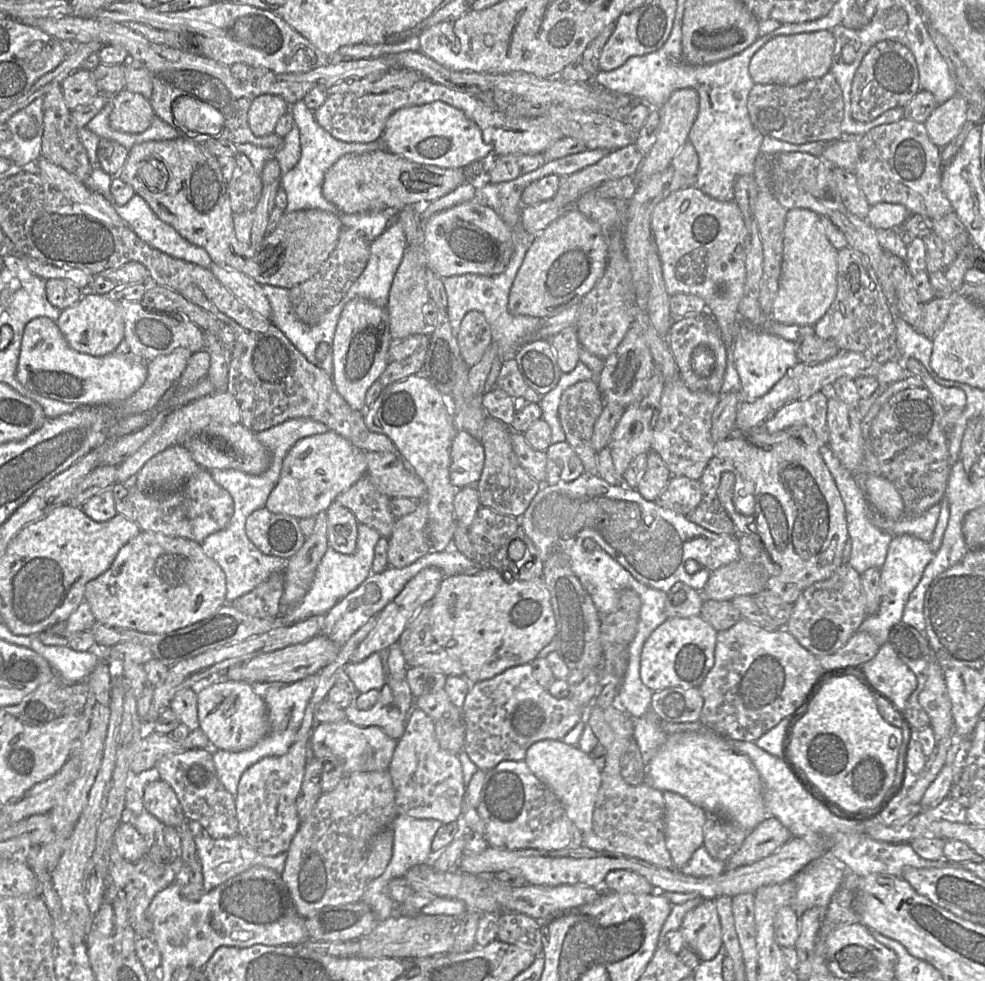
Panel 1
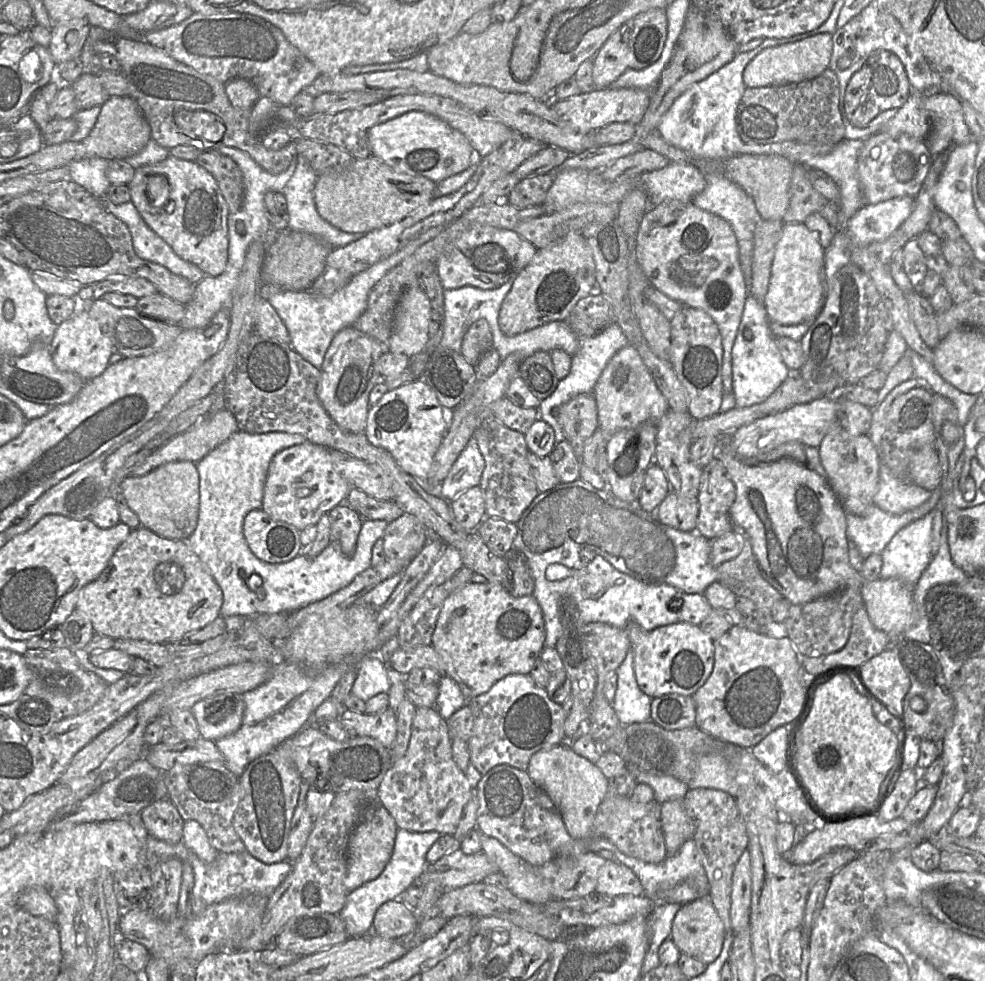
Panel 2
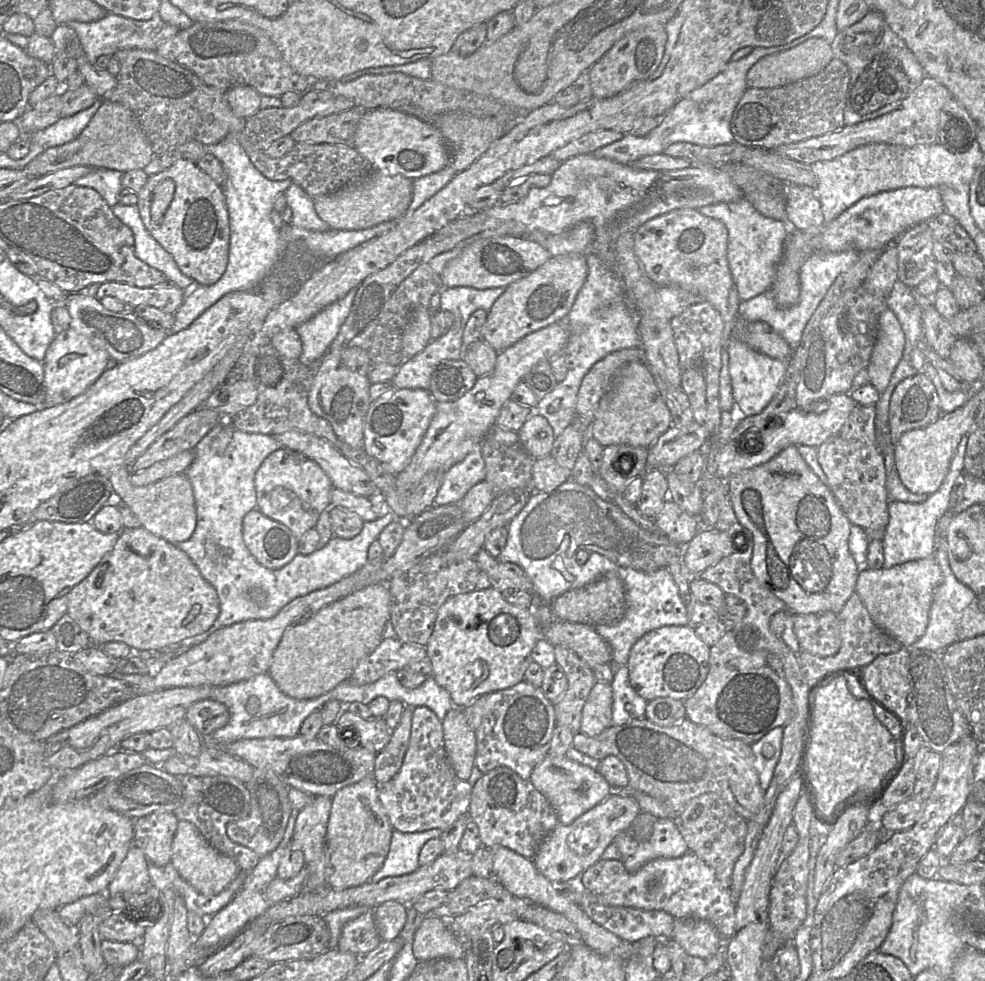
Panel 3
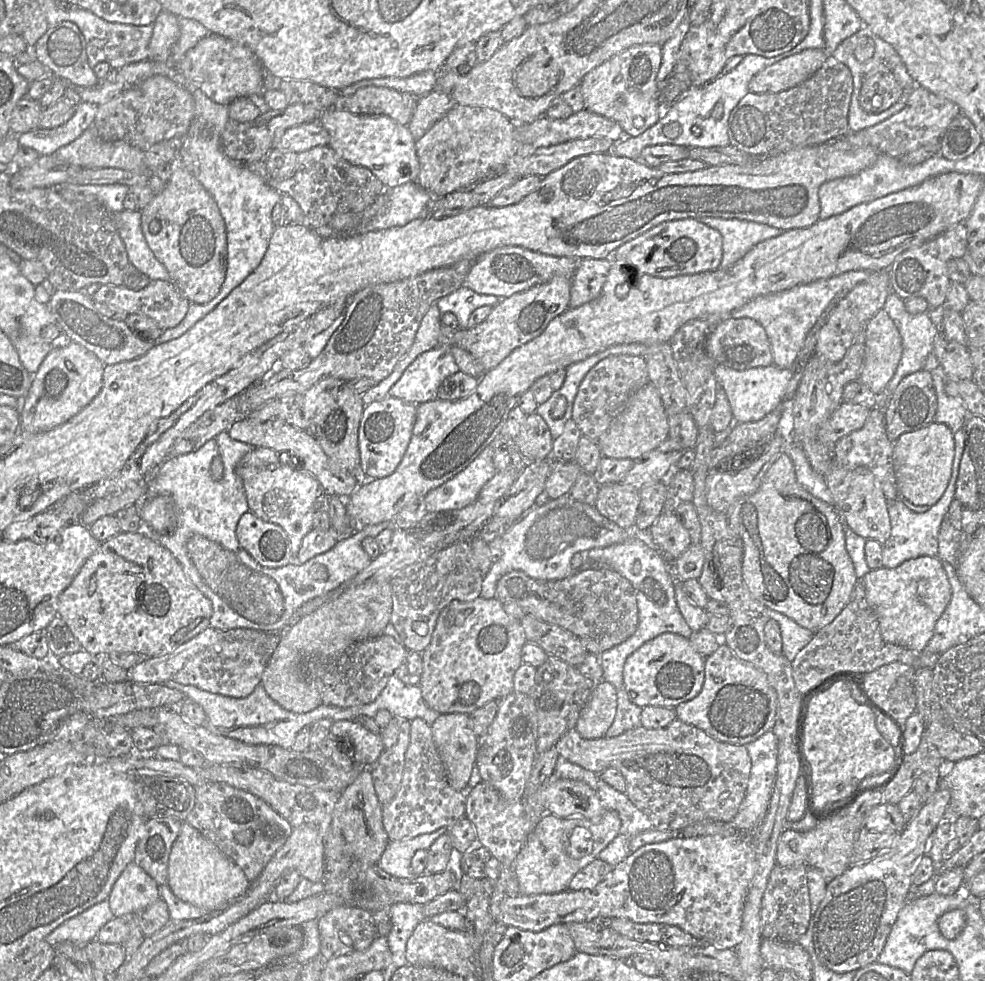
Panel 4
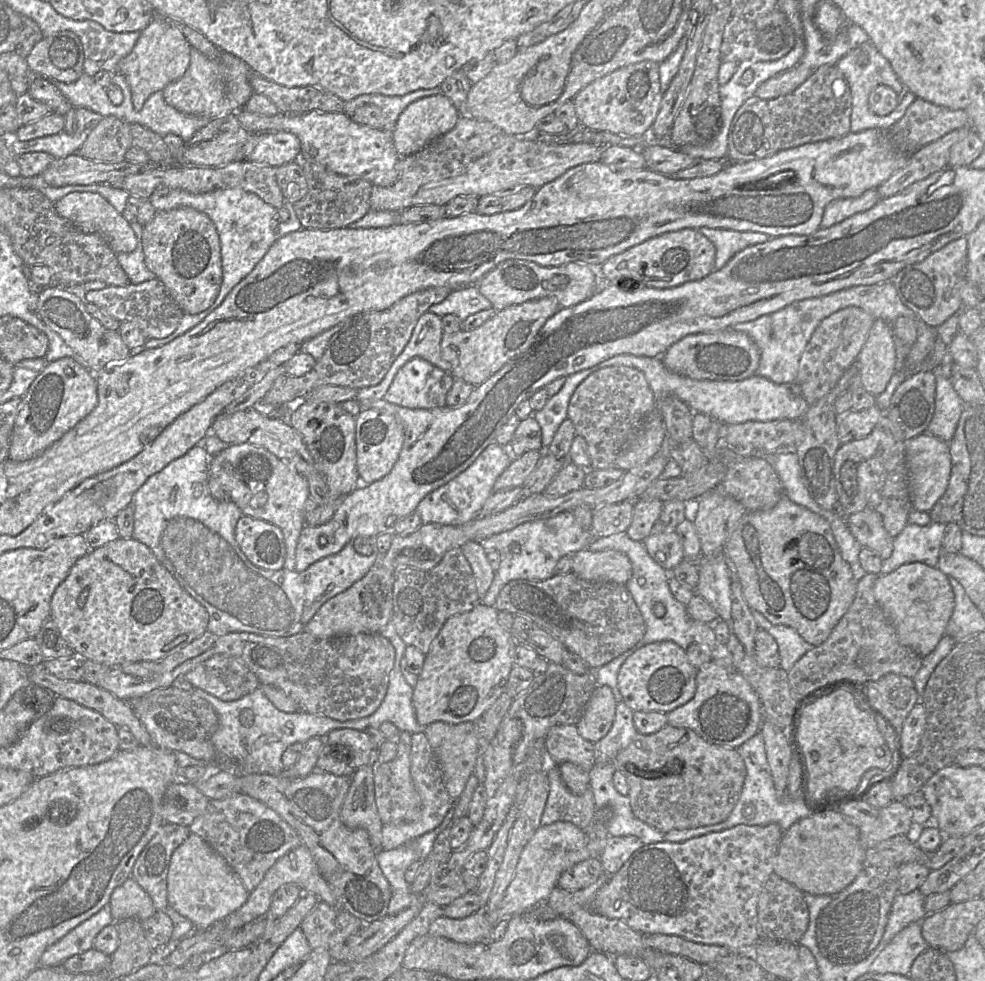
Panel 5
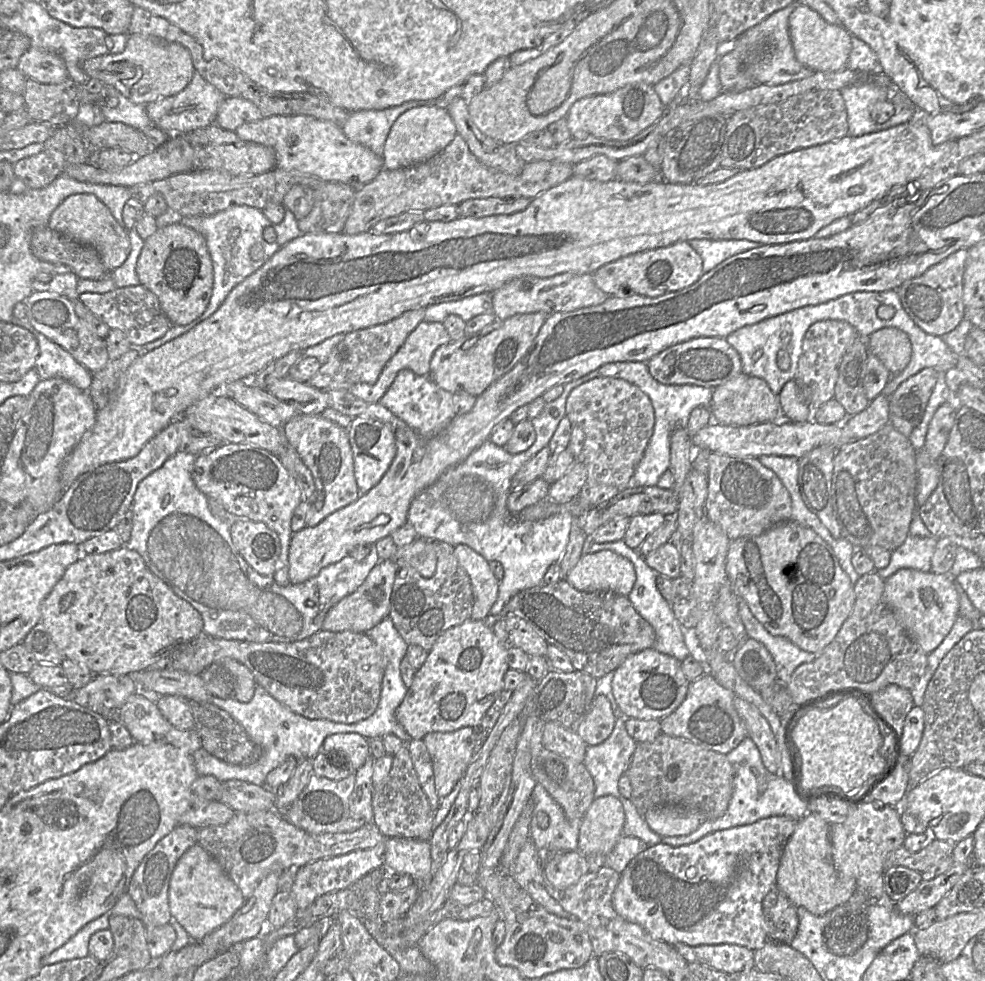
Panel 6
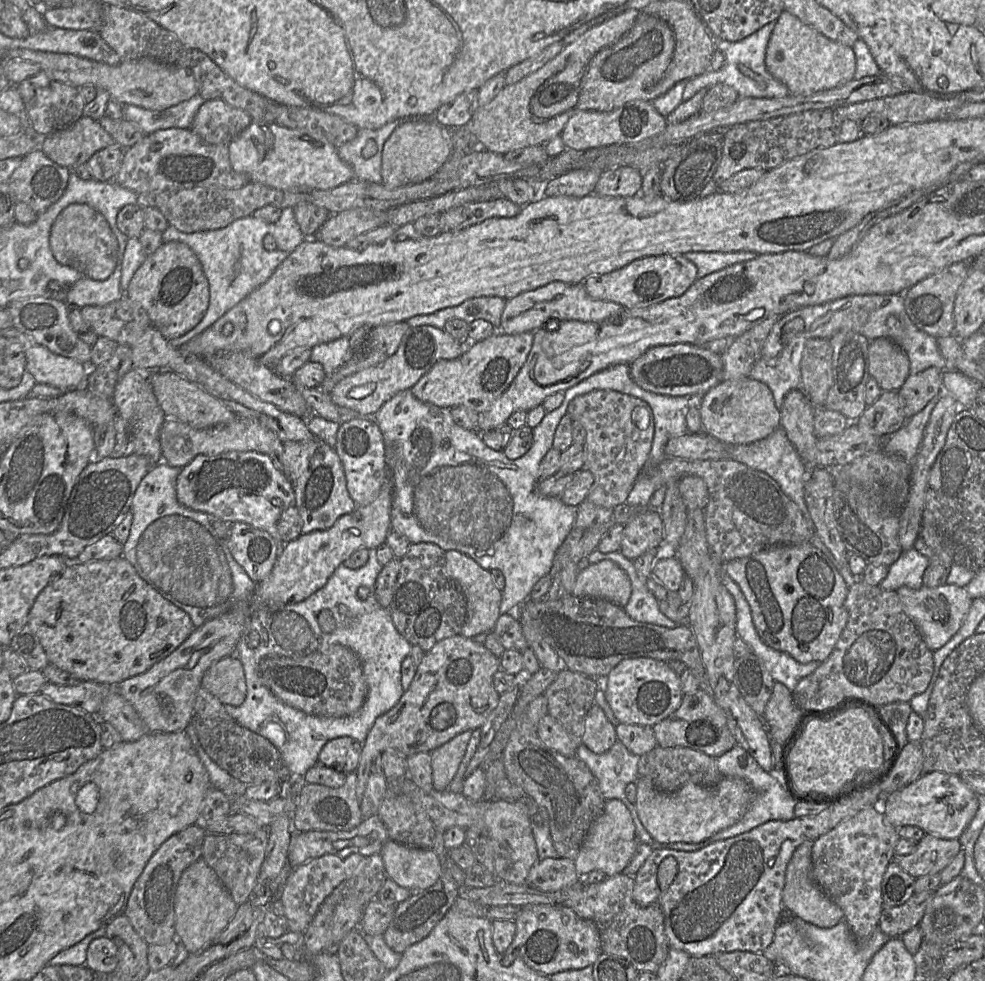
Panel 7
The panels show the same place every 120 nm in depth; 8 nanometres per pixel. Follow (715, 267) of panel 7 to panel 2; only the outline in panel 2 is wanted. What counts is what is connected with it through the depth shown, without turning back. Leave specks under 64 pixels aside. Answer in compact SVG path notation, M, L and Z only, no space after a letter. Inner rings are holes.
M712 172L706 174L706 179L706 187L692 201L698 208L720 216L731 225L737 238L740 265L750 294L754 232L763 219L758 214L753 199L729 178L721 173Z

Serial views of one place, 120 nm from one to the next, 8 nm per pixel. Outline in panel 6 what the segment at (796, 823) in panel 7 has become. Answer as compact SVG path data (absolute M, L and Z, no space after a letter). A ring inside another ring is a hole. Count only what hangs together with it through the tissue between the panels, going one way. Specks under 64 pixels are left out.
M771 816L760 819L752 824L736 826L726 830L710 833L700 840L683 846L671 846L657 843L647 847L643 852L635 856L620 873L620 880L612 896L612 904L615 911L625 920L636 923L644 928L653 938L664 941L674 946L683 943L688 946L734 944L746 947L752 951L762 948L768 941L766 924L762 911L764 897L776 887L776 875L783 849L797 827L799 820L788 816Z

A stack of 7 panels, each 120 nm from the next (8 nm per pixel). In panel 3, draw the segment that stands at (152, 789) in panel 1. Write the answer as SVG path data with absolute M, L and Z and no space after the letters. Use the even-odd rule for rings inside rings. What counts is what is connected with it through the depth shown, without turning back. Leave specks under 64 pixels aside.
M155 812L134 820L134 843L148 859L149 863L165 866L171 862L172 843L178 826L174 812Z

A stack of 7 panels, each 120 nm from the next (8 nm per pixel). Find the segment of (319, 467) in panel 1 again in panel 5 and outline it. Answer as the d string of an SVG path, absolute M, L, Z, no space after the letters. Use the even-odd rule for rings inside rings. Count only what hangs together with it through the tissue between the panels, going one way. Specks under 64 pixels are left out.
M250 443L231 444L212 456L209 478L218 481L227 498L236 504L244 516L261 519L280 528L286 550L283 569L293 571L297 542L305 526L303 508L309 497L306 478L265 448Z

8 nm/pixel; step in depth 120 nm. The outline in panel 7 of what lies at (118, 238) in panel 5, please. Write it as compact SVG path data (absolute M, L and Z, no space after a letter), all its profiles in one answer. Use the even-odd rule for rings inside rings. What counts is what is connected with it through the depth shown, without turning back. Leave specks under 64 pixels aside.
M72 203L55 219L49 237L50 249L58 263L93 280L107 279L117 265L118 241L104 216L86 204Z

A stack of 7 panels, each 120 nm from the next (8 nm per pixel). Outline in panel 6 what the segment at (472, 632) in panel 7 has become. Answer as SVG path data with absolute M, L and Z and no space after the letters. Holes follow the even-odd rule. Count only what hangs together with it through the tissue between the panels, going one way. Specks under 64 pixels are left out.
M454 546L454 555L470 578L473 593L470 619L484 620L498 597L499 581L492 573L488 561L469 546Z

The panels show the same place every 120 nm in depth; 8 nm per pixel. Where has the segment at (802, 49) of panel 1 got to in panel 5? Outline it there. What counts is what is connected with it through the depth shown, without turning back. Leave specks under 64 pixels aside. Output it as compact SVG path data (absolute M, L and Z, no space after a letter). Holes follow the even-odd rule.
M799 62L794 67L761 83L755 95L763 100L775 99L787 95L804 83L812 72L813 70L811 68Z

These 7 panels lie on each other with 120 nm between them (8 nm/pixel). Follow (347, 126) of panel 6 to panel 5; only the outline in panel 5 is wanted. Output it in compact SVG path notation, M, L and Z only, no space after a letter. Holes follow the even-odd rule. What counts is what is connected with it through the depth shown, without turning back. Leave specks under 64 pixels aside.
M440 88L420 89L402 96L384 96L379 94L367 94L356 97L353 101L344 105L344 113L349 117L361 106L375 105L390 118L391 122L396 124L399 115L412 102L436 95L440 93Z

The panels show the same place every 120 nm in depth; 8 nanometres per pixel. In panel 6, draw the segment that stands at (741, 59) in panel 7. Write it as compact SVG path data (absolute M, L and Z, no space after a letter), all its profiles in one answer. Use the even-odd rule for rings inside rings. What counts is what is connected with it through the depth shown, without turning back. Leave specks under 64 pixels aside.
M791 3L746 30L735 42L719 45L719 56L729 50L740 50L744 54L745 72L752 77L755 85L777 86L813 75L814 71L796 59L789 35L789 17L796 6L796 3Z

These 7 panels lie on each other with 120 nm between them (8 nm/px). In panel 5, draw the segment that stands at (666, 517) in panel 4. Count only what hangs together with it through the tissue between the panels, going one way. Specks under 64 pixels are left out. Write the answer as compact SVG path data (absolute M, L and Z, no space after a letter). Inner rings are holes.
M675 531L651 533L643 543L653 560L668 572L684 559L683 545Z

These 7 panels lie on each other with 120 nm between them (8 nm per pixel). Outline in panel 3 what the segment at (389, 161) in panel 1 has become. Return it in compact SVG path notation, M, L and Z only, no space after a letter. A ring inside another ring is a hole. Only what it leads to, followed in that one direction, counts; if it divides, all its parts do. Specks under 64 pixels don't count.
M374 170L363 179L334 193L315 197L314 209L330 229L364 230L402 217L412 200L413 181L401 175L392 176Z

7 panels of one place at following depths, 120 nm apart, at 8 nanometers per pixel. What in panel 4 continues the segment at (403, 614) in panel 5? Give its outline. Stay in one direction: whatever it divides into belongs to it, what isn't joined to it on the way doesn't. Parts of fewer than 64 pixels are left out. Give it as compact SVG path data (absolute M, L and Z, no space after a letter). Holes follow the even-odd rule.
M461 541L426 560L406 566L389 580L392 591L390 622L408 651L422 653L430 644L438 616L454 600L472 601L480 596L483 577L470 542Z

